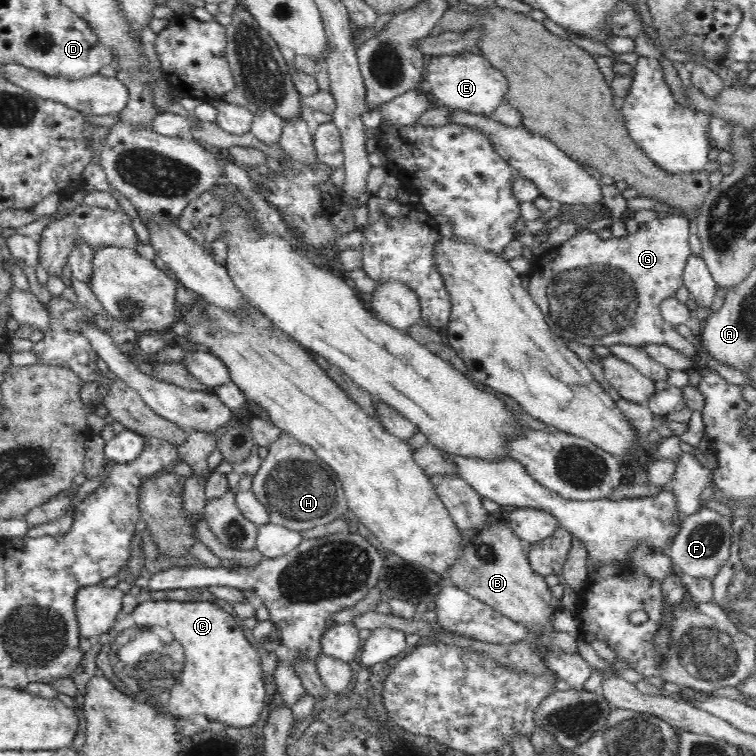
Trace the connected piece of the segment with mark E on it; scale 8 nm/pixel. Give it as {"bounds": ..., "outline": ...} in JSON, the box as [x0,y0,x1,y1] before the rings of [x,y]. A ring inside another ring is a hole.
{"bounds":[424,52,509,116],"outline":[[[464,52],[455,55],[431,56],[424,76],[428,90],[441,104],[472,114],[489,116],[505,102],[509,84],[506,75],[494,68],[484,55]]]}

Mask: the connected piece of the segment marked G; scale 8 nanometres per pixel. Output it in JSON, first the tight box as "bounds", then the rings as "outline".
{"bounds":[528,212,697,362],"outline":[[[669,212],[639,228],[636,234],[624,238],[612,236],[609,240],[600,240],[598,234],[582,232],[559,247],[548,248],[543,254],[534,255],[528,292],[545,314],[545,321],[551,330],[564,340],[590,347],[665,344],[697,362],[697,350],[691,339],[682,337],[674,325],[666,323],[659,309],[662,300],[673,297],[674,292],[683,285],[684,270],[691,256],[689,220]]]}

